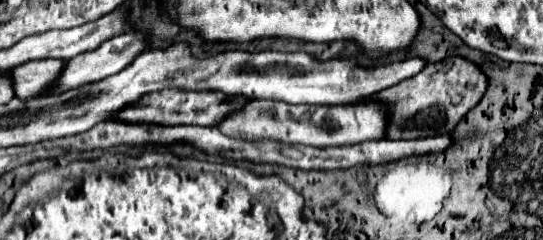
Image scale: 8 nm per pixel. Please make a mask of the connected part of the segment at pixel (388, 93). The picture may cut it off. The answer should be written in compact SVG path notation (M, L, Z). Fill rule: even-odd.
M445 57L443 61L429 63L419 75L377 93L383 101L391 101L391 137L389 139L417 139L445 135L473 109L485 95L489 85L487 75L465 57Z

